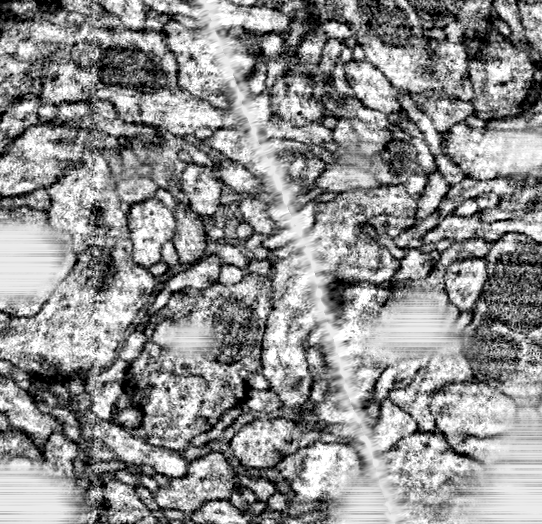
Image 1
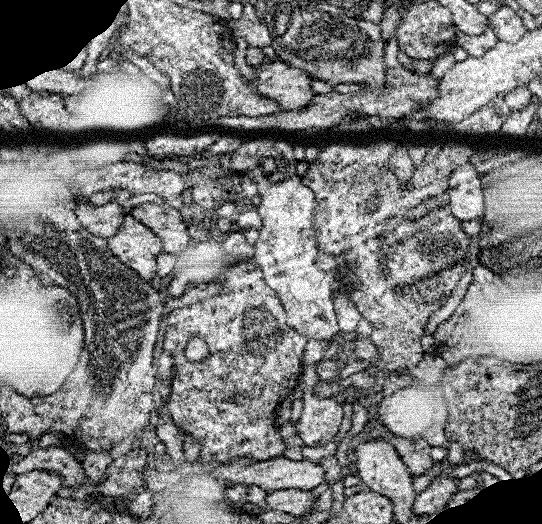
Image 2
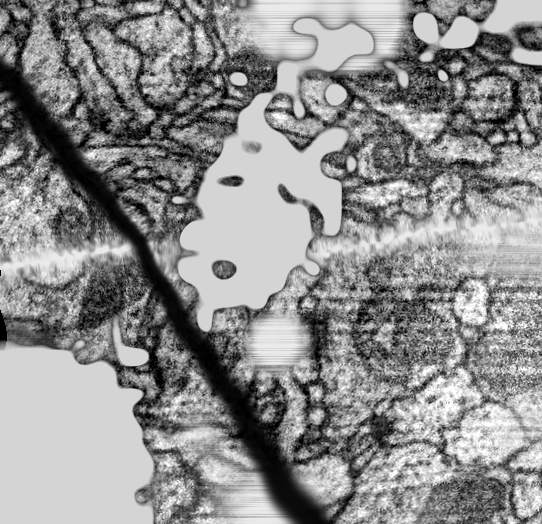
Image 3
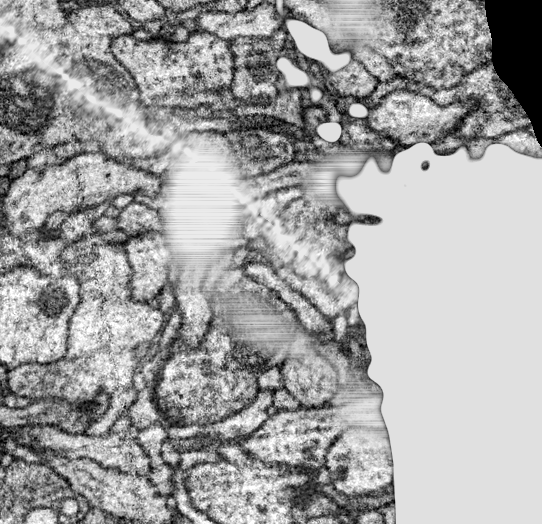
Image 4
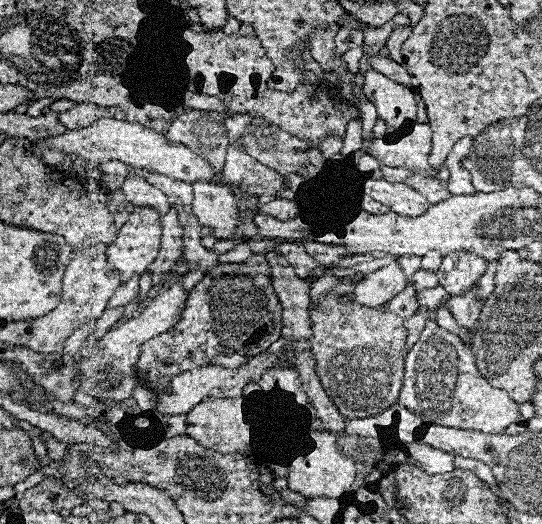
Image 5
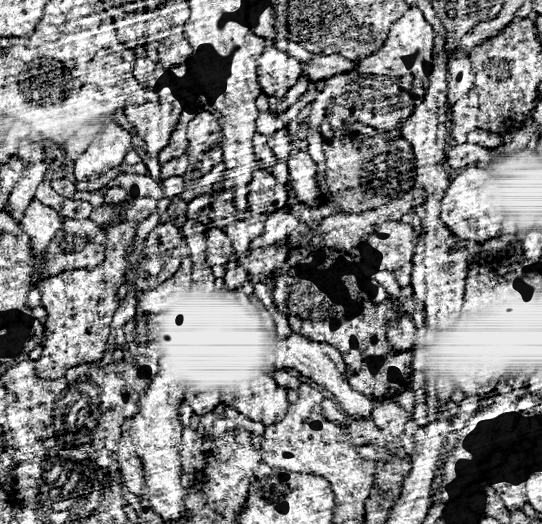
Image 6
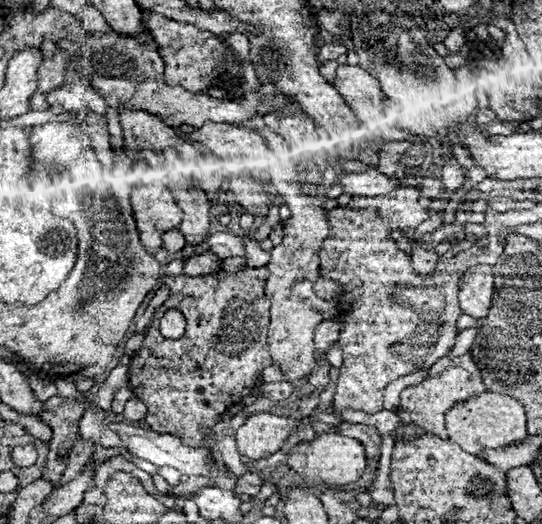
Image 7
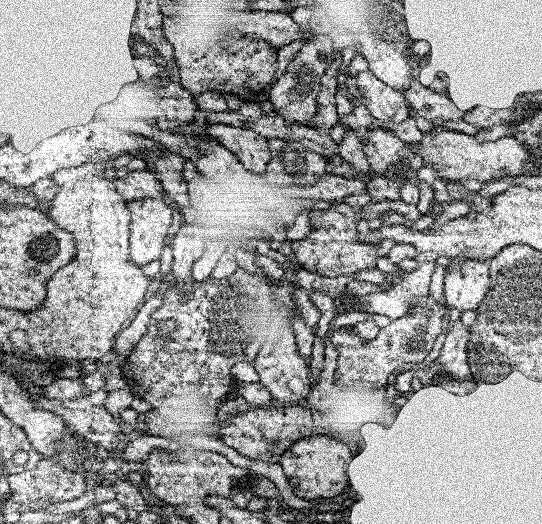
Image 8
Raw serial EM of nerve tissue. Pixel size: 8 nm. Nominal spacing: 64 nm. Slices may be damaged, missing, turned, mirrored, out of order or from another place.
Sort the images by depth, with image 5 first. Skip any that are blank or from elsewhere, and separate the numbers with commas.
5, 6, 4, 8, 1, 7, 2, 3

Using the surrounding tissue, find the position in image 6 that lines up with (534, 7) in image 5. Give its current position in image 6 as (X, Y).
(5, 10)

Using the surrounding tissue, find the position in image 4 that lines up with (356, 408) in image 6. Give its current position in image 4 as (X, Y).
(146, 373)

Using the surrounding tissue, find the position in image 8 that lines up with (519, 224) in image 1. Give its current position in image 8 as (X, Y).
(522, 231)

